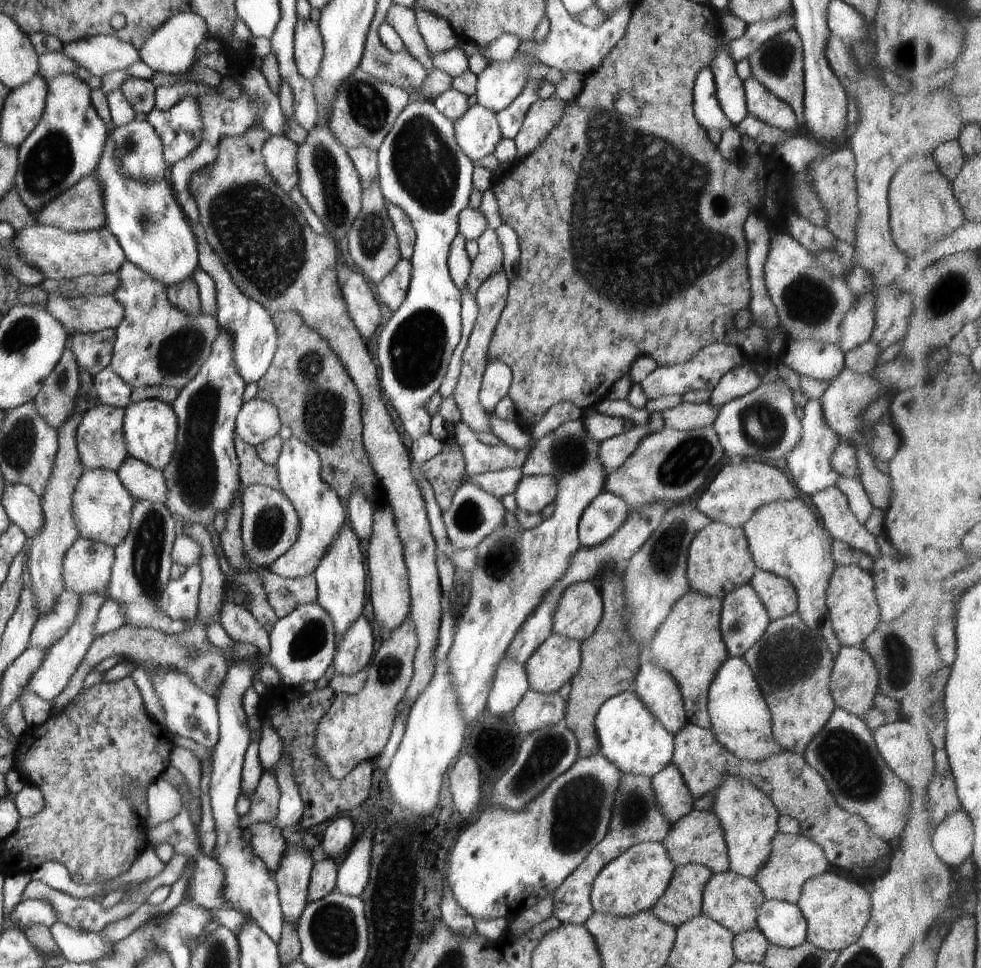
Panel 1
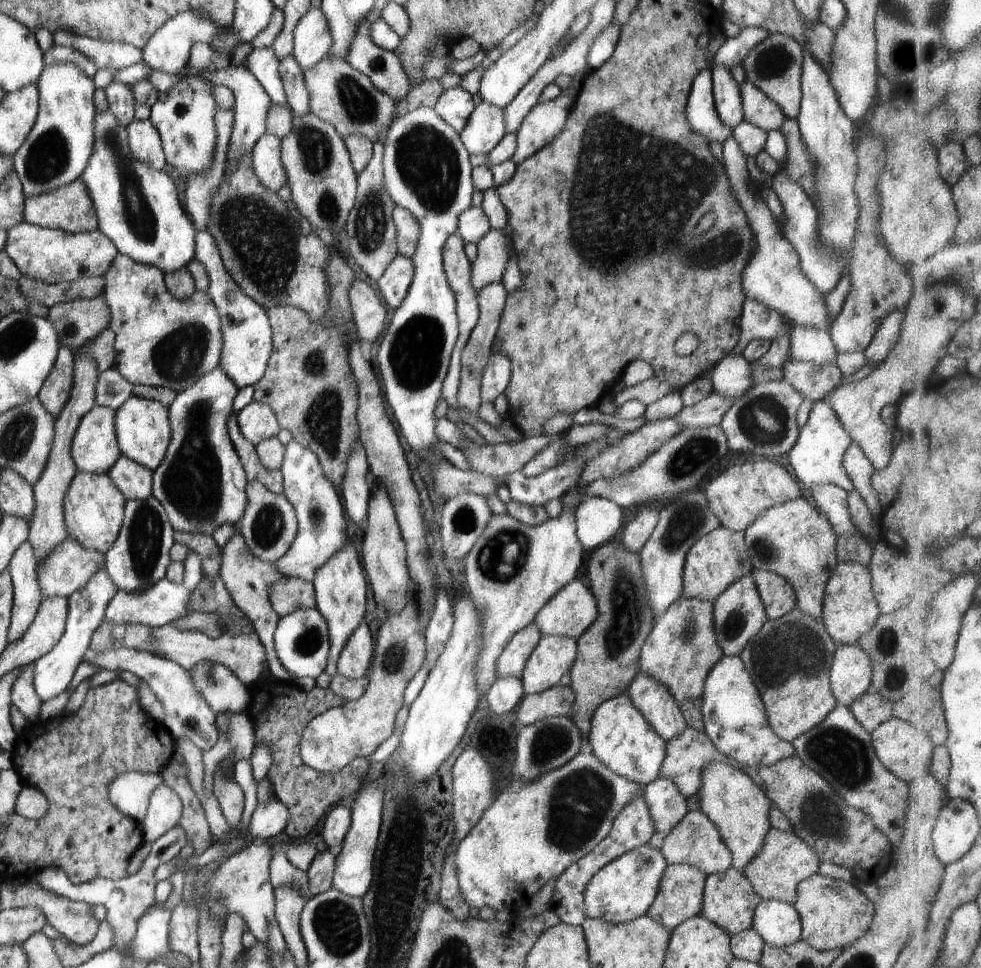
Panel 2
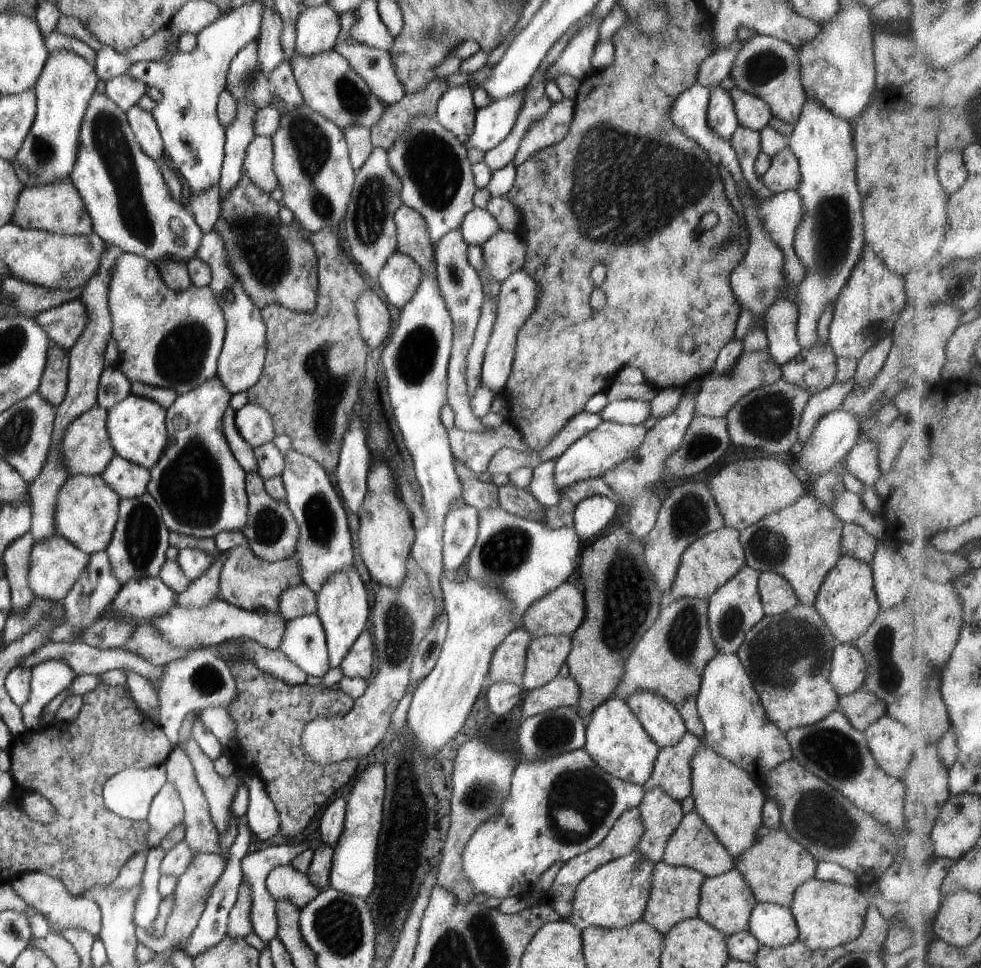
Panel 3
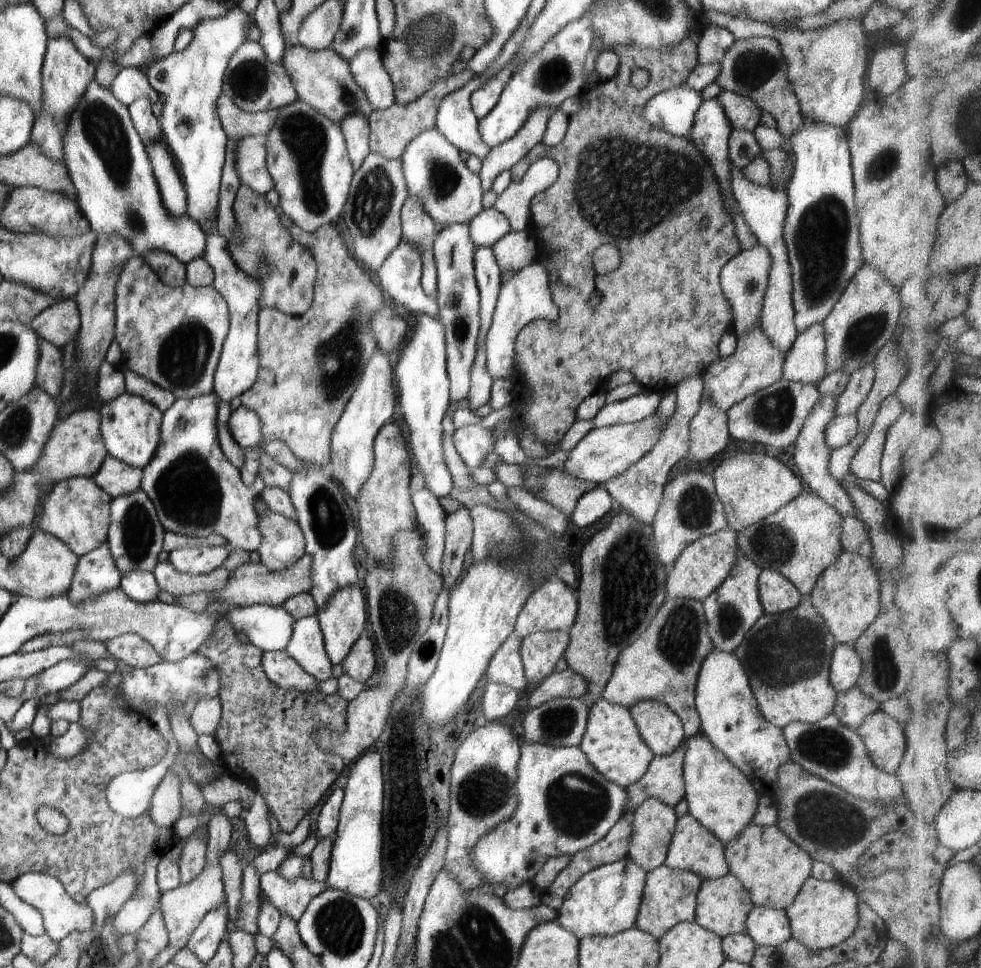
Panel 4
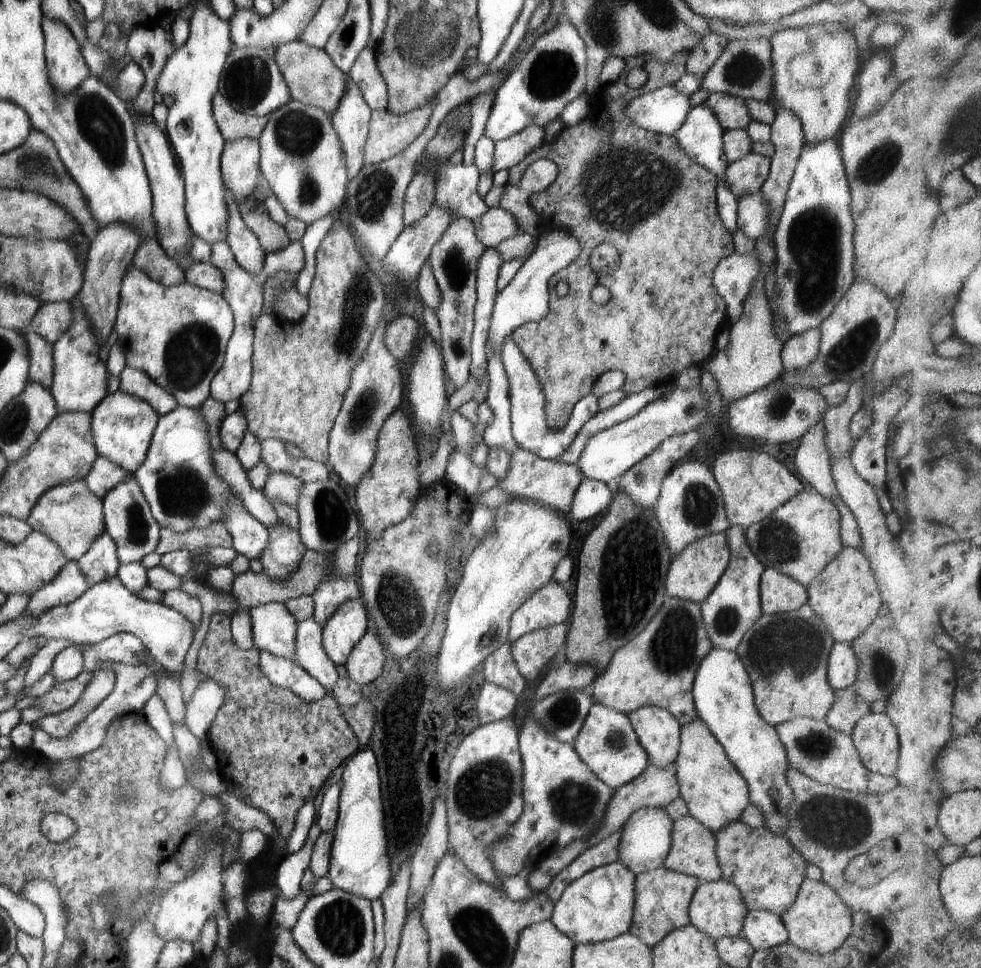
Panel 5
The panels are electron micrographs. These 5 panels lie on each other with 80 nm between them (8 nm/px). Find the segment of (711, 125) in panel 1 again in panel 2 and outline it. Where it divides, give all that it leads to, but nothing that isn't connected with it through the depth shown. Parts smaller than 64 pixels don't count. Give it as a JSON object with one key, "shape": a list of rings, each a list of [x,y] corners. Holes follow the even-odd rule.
{"shape":[[[700,71],[693,80],[690,94],[685,104],[685,117],[688,126],[696,134],[702,135],[708,144],[718,142],[723,146],[731,137],[731,130],[724,127],[714,110],[711,71]]]}

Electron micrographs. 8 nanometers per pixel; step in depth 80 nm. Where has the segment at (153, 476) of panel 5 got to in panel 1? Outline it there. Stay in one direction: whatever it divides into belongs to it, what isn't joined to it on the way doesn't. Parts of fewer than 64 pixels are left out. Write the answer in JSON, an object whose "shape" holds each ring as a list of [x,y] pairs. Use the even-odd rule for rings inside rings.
{"shape":[[[218,322],[217,327],[219,333],[211,346],[209,357],[205,359],[198,374],[179,391],[176,400],[171,404],[179,423],[171,461],[161,470],[167,488],[165,507],[171,514],[180,516],[186,527],[201,524],[207,528],[212,525],[216,514],[226,515],[233,508],[239,491],[244,488],[238,472],[234,435],[235,420],[243,404],[241,396],[246,384],[233,365],[231,338]]]}

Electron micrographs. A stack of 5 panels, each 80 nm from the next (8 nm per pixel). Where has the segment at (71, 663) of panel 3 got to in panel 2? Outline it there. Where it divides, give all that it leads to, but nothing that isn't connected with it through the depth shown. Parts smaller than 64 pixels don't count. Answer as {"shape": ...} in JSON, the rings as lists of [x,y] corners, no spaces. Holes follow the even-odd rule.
{"shape":[[[88,647],[82,661],[99,668],[100,671],[129,672],[142,681],[146,681],[152,692],[164,704],[165,718],[161,725],[166,728],[168,738],[176,739],[180,736],[186,736],[194,746],[198,746],[202,750],[203,754],[217,743],[219,734],[215,725],[216,714],[198,694],[192,684],[188,670],[182,668],[179,664],[154,656],[149,652],[126,647],[103,653],[97,653],[93,648]]]}

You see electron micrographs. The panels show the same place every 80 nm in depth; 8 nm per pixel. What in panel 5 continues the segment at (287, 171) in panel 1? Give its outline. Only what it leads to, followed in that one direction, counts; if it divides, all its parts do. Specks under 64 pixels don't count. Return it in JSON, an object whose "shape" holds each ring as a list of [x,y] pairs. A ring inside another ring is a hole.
{"shape":[[[242,138],[226,141],[222,152],[222,183],[236,201],[263,185],[260,170],[260,140]]]}

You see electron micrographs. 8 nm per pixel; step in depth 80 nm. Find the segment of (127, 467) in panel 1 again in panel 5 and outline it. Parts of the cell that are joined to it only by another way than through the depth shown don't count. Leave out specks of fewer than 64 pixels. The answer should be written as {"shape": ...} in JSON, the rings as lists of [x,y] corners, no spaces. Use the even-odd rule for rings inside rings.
{"shape":[[[98,455],[96,462],[92,464],[92,470],[83,480],[98,498],[103,499],[110,490],[114,490],[114,486],[118,486],[124,480],[130,480],[132,476],[134,476],[132,472],[124,470],[116,462]]]}

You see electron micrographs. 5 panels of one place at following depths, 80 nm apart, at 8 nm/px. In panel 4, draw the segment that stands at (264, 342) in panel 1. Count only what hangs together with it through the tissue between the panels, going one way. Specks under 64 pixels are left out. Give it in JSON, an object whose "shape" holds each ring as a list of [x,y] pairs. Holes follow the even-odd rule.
{"shape":[[[212,232],[206,234],[203,260],[212,268],[214,281],[211,287],[220,294],[224,300],[230,318],[229,332],[226,336],[221,356],[215,371],[213,390],[220,401],[230,403],[233,398],[244,395],[256,382],[260,372],[260,354],[258,354],[258,316],[260,313],[260,282],[254,276],[244,274],[236,268],[227,241]]]}

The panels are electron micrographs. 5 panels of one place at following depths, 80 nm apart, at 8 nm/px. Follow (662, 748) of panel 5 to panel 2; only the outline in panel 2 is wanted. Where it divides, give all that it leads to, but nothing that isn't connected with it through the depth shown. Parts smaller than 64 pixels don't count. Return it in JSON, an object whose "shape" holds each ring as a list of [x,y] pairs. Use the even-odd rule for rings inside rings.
{"shape":[[[640,673],[631,682],[626,694],[665,743],[686,730],[687,724],[680,707],[669,690],[656,679]]]}

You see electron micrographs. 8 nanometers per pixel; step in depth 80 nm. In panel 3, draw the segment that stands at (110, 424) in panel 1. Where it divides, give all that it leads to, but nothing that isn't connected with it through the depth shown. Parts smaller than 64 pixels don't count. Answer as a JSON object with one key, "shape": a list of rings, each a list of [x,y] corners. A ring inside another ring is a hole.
{"shape":[[[96,404],[88,412],[81,414],[67,426],[62,440],[60,440],[59,451],[61,452],[63,465],[68,476],[101,475],[108,466],[108,463],[112,460],[112,457],[115,455],[115,450],[110,444],[105,427],[107,416],[107,410]]]}

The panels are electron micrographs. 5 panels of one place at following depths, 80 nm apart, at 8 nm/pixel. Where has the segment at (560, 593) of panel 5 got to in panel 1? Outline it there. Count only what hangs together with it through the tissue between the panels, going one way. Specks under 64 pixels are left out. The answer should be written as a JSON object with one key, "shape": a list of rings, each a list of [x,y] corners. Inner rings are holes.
{"shape":[[[595,580],[571,584],[564,589],[552,617],[552,635],[586,640],[600,624],[603,600]]]}

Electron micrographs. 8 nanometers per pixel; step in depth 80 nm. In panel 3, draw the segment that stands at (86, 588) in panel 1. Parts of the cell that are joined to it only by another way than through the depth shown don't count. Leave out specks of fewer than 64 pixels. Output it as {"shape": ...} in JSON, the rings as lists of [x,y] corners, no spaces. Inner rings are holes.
{"shape":[[[52,535],[46,541],[35,542],[29,556],[27,581],[34,596],[49,601],[63,601],[80,575],[83,575],[89,556],[78,550],[60,535]]]}

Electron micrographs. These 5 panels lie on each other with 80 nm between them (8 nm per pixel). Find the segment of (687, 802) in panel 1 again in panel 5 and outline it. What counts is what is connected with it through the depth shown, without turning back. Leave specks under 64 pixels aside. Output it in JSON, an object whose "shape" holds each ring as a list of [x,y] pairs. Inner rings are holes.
{"shape":[[[652,806],[640,808],[628,818],[623,827],[624,836],[620,838],[620,844],[618,844],[617,862],[624,862],[624,866],[628,866],[628,870],[632,870],[632,874],[636,874],[636,877],[663,867],[672,847],[673,826],[674,822],[668,818],[663,808]]]}

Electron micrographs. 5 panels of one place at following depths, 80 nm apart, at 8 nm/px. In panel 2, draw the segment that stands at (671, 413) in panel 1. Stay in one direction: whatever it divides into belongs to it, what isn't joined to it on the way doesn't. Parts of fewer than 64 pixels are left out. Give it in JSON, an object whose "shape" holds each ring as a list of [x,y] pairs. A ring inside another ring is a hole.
{"shape":[[[712,390],[702,400],[693,405],[684,405],[676,417],[684,427],[709,427],[718,425],[735,398],[722,396]]]}

